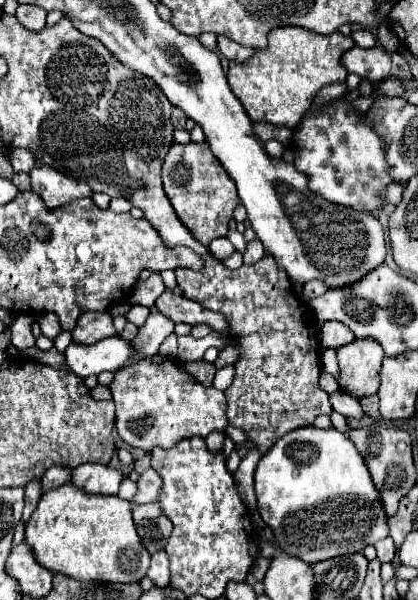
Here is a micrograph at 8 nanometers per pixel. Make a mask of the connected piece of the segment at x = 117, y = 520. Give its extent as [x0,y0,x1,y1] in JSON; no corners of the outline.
[25,485,149,583]

